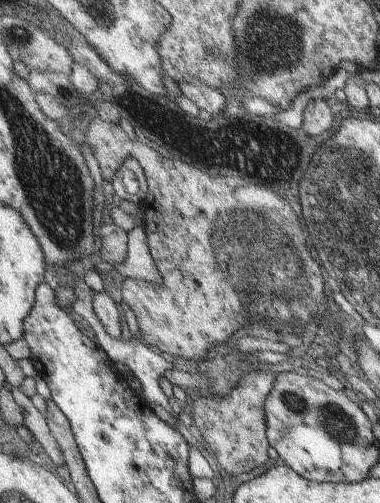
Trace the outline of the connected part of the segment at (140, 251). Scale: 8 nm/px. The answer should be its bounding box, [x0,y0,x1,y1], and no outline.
[113,224,160,283]

